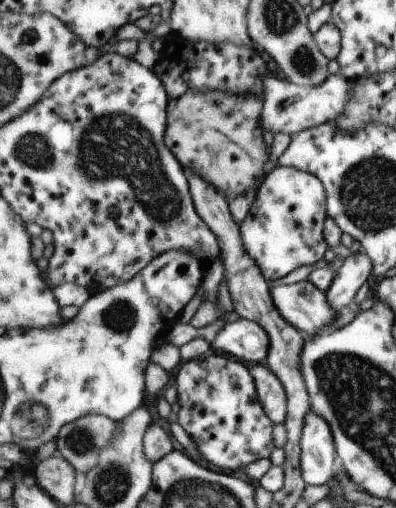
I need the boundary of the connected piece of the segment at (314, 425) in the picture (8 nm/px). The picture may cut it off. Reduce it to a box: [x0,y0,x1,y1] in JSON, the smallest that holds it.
[302,409,338,484]

